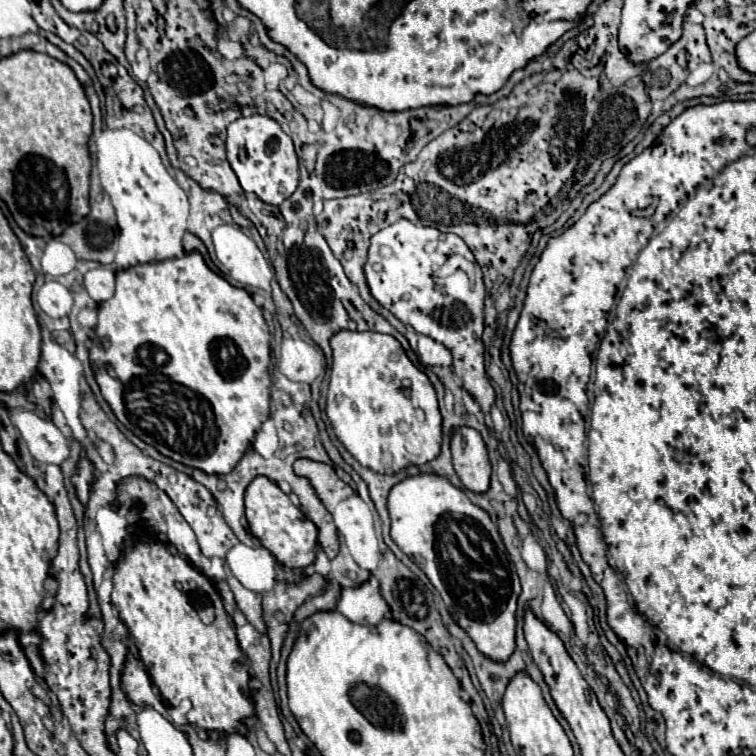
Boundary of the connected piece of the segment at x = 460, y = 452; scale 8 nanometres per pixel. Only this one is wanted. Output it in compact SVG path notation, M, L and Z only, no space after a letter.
M466 426L456 428L450 438L450 450L462 484L472 492L486 492L490 484L490 460L480 432Z

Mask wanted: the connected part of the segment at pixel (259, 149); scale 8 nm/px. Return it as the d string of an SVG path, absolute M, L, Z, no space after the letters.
M252 114L234 120L228 126L226 156L244 192L256 194L270 206L280 206L298 186L298 156L294 152L292 138L280 130L276 120L268 116Z

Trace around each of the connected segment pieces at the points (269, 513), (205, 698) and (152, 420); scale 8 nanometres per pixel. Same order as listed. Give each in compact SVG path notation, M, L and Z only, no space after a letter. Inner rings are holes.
M258 476L246 490L246 520L250 532L266 546L282 566L292 570L308 568L316 560L318 528L290 502L290 498L268 478Z
M152 536L138 540L114 568L112 604L134 638L138 656L146 664L162 698L170 702L170 706L180 706L186 698L192 702L192 710L186 712L190 724L206 730L208 734L238 734L240 724L244 724L246 718L254 718L254 700L248 686L250 666L236 640L234 622L226 614L214 584L190 566L190 562L170 554L166 546L156 542Z
M192 252L182 258L150 262L144 266L134 266L134 268L116 272L116 294L110 300L100 304L98 324L94 330L96 330L96 338L92 340L90 362L92 362L94 374L96 374L100 392L106 398L106 402L110 404L116 418L128 430L132 430L140 440L154 446L166 458L172 458L180 464L198 468L206 474L230 474L230 470L234 470L234 466L238 464L242 454L246 454L246 450L252 446L260 426L270 418L270 386L272 386L272 380L268 374L268 370L270 370L270 332L262 318L262 310L254 304L250 294L246 290L230 286L222 276L218 276L216 272L212 272L206 266L204 258L198 252ZM136 380L140 380L144 384L144 388L134 390Z

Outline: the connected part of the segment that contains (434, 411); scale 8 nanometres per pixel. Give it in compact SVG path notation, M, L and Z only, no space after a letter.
M338 330L338 334L330 338L330 346L334 362L330 372L326 414L334 426L338 440L346 446L346 450L360 464L382 474L392 474L406 468L408 464L424 464L436 458L440 452L442 434L442 418L438 410L436 392L428 376L410 362L400 342L394 336L380 332Z

